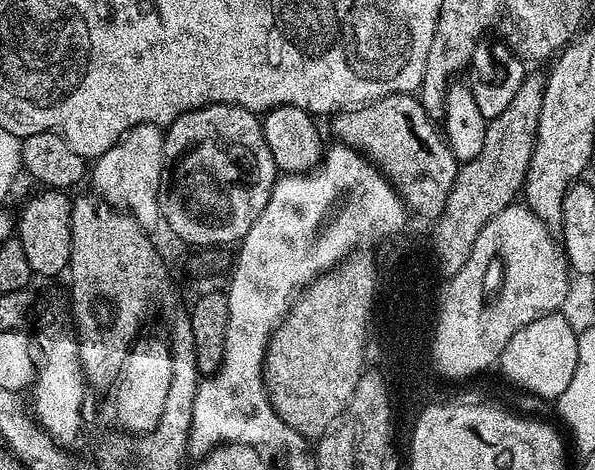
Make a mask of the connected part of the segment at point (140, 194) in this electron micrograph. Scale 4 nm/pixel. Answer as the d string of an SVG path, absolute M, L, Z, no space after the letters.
M139 124L134 126L121 138L106 154L97 156L90 168L90 184L94 187L95 195L111 204L113 208L119 208L122 212L129 214L137 220L141 226L148 224L160 224L160 179L164 169L164 132L159 124Z

